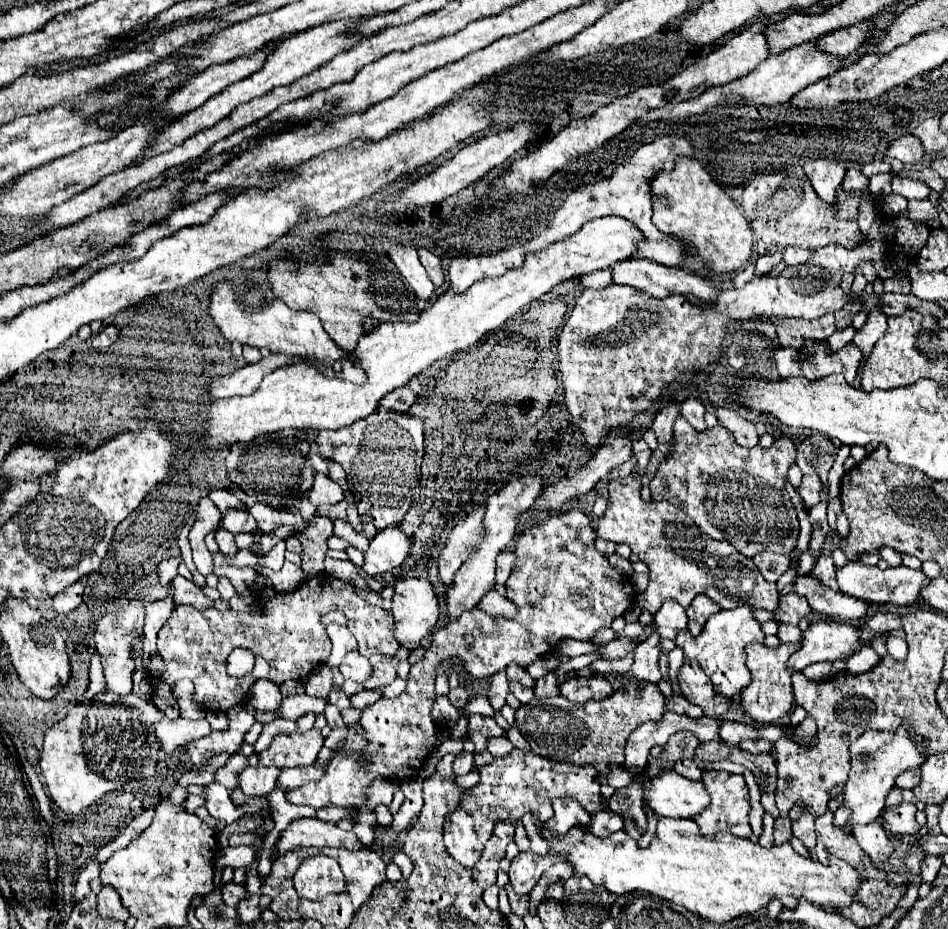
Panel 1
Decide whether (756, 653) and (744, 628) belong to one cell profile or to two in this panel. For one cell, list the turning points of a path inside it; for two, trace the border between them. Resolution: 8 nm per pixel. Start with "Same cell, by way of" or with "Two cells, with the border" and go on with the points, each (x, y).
Two cells, with the border (739, 698), (744, 687), (751, 682), (751, 672), (749, 672), (745, 662), (746, 647), (753, 642), (763, 643)

